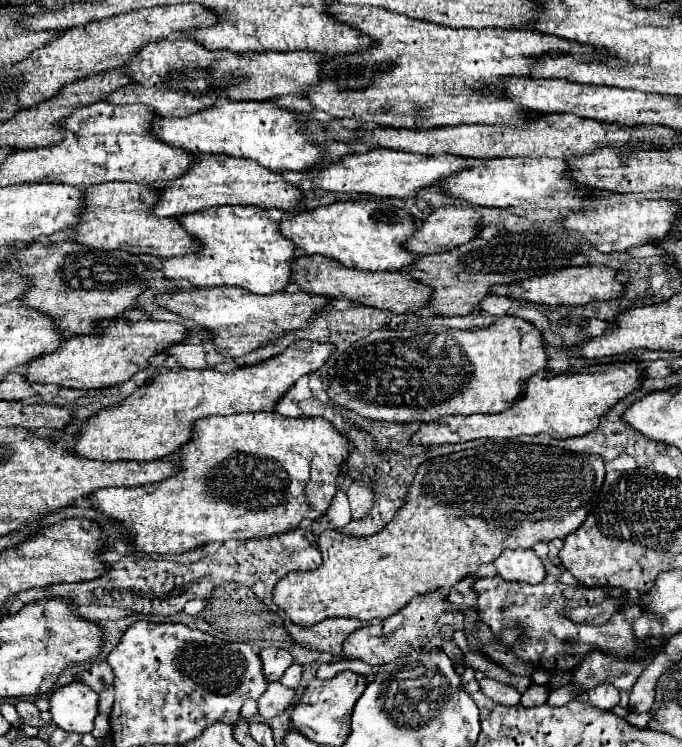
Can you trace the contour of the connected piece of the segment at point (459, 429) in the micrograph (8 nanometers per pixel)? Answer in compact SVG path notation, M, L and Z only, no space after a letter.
M634 361L620 363L620 367L610 367L596 373L566 373L566 375L532 375L526 381L526 393L516 399L516 403L496 415L468 415L452 417L452 427L446 423L422 423L412 435L412 445L446 445L462 443L472 439L514 439L518 435L538 435L548 433L556 439L578 437L594 431L600 423L602 413L606 413L616 401L624 399L638 387L642 369Z

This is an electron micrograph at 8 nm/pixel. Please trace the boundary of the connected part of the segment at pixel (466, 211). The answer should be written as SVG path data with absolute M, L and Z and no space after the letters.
M442 207L432 211L426 221L404 243L404 249L416 255L442 253L468 243L478 233L480 213L472 207Z

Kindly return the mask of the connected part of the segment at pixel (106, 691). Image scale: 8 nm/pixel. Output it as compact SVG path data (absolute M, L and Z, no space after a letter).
M106 685L106 687L98 693L98 707L100 707L100 711L106 711L106 715L110 713L112 699L114 699L114 687L108 687L108 685Z

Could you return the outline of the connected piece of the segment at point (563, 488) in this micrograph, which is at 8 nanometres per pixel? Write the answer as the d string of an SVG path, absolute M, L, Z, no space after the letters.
M486 441L480 447L474 449L466 449L466 451L458 451L458 453L450 453L444 457L434 457L428 459L426 463L422 463L416 471L416 477L408 489L408 495L404 499L404 505L398 509L398 513L394 515L394 519L376 535L370 537L350 537L344 535L342 531L336 529L328 529L318 537L318 549L322 553L322 565L314 571L292 571L288 575L284 575L272 595L274 595L274 603L292 619L292 623L300 625L300 627L312 627L328 617L348 617L348 619L358 619L358 621L372 621L372 619L386 619L388 615L396 613L400 607L406 605L406 601L410 601L412 597L418 595L426 595L430 589L442 589L442 587L452 587L454 583L458 583L460 579L474 575L476 569L482 563L492 563L494 559L498 559L498 555L504 549L530 549L534 543L538 541L552 541L552 539L564 539L566 535L570 535L572 531L576 531L588 511L592 509L592 503L596 501L596 495L602 487L602 479L604 479L606 471L604 471L604 461L598 455L580 455L580 453L570 453L558 447L546 447L546 445L534 445L534 443L512 443L512 441Z

